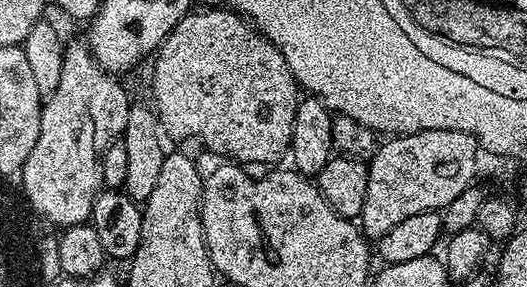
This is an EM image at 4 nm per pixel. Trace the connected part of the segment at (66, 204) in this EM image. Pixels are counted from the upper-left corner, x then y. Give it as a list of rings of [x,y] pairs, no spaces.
[[[69,41],[64,46],[61,79],[40,107],[38,144],[18,175],[24,181],[23,197],[32,197],[47,225],[82,226],[91,219],[94,200],[102,189],[102,156],[127,124],[130,100],[120,81],[97,64],[87,45]]]

